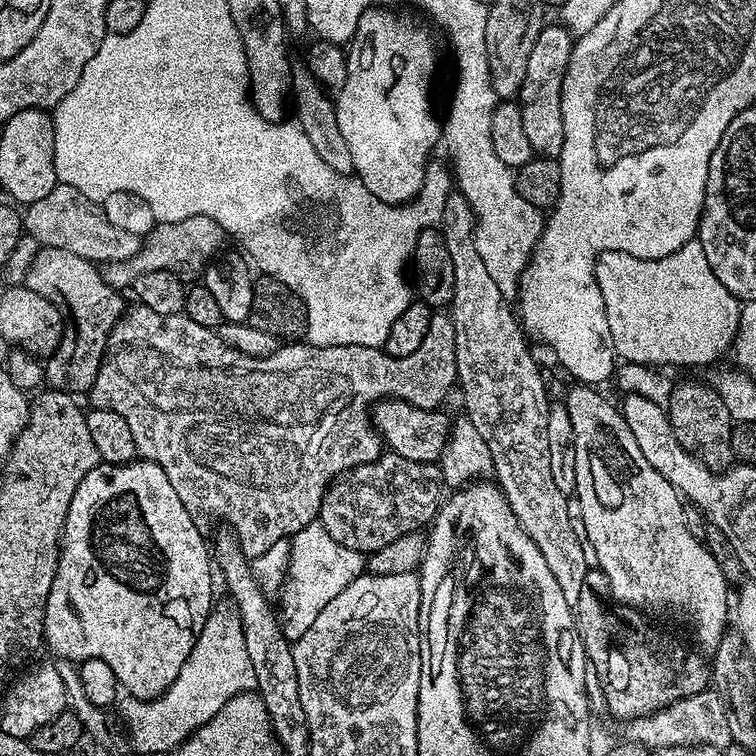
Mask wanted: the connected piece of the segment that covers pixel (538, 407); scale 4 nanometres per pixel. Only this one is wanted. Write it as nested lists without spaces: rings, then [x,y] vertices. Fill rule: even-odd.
[[[459,190],[453,191],[452,195],[446,198],[438,231],[446,242],[450,262],[454,265],[454,294],[450,315],[454,322],[454,358],[458,392],[464,395],[463,411],[478,433],[482,434],[483,441],[490,446],[494,478],[508,505],[514,511],[519,524],[530,535],[531,541],[542,552],[555,582],[565,595],[566,604],[575,608],[583,579],[586,578],[590,566],[583,555],[581,536],[576,535],[571,529],[566,507],[568,497],[558,490],[550,471],[550,450],[546,447],[546,418],[550,399],[548,400],[548,388],[544,385],[544,376],[540,373],[535,358],[528,353],[529,341],[519,319],[513,313],[512,316],[508,313],[502,290],[498,290],[494,278],[490,278],[486,265],[482,263],[482,257],[478,255],[476,220],[468,199]]]

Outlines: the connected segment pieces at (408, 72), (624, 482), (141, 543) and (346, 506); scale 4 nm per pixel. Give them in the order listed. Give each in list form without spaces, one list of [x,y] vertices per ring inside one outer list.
[[[373,6],[357,15],[356,29],[350,43],[347,45],[346,51],[348,53],[346,86],[342,86],[342,90],[335,93],[334,103],[338,114],[338,130],[342,130],[342,139],[345,140],[346,146],[350,150],[352,171],[356,179],[364,183],[366,190],[370,190],[370,194],[374,194],[374,198],[378,198],[387,204],[406,204],[422,190],[424,175],[430,163],[428,155],[431,154],[432,147],[435,144],[439,145],[442,140],[441,121],[438,116],[432,113],[432,79],[436,76],[436,48],[432,45],[431,38],[414,21],[407,20],[406,17],[399,16],[396,12],[387,12],[384,8]]]
[[[579,382],[573,383],[571,385],[573,388],[569,390],[568,397],[562,400],[562,403],[565,408],[567,408],[568,413],[570,414],[570,422],[574,425],[574,474],[576,475],[576,497],[578,498],[578,502],[582,506],[582,522],[584,523],[584,535],[590,538],[590,546],[594,546],[594,554],[596,555],[595,567],[599,568],[600,571],[606,574],[606,578],[608,579],[608,585],[610,586],[610,590],[612,591],[611,599],[618,604],[627,604],[630,608],[638,608],[643,610],[645,613],[653,614],[652,612],[661,612],[664,616],[673,616],[674,619],[677,620],[678,623],[681,624],[684,628],[689,628],[690,631],[696,635],[695,643],[698,645],[699,651],[704,654],[711,654],[718,650],[718,642],[722,640],[725,632],[729,631],[730,628],[730,596],[728,600],[728,591],[730,591],[730,585],[728,583],[727,578],[723,576],[722,568],[715,562],[714,555],[710,554],[710,550],[704,544],[703,540],[699,540],[698,538],[694,538],[694,534],[690,534],[690,530],[686,530],[686,521],[682,518],[682,510],[684,509],[685,501],[682,499],[679,492],[676,491],[676,487],[670,483],[669,480],[666,479],[662,474],[658,472],[654,468],[654,466],[650,466],[646,458],[642,456],[642,452],[638,448],[638,443],[634,440],[634,435],[630,432],[630,427],[627,425],[626,418],[623,416],[621,409],[617,407],[616,404],[612,405],[610,401],[607,400],[606,397],[603,396],[603,391],[597,390],[595,387],[589,386],[587,384],[581,384]]]
[[[136,458],[131,463],[122,465],[96,465],[82,482],[78,482],[78,490],[74,490],[74,498],[70,498],[70,510],[66,514],[64,535],[60,541],[60,561],[54,574],[54,586],[50,586],[50,594],[44,611],[44,640],[57,653],[59,659],[79,662],[82,660],[104,660],[110,670],[120,680],[120,687],[127,695],[137,696],[139,700],[154,700],[178,678],[186,658],[190,658],[190,650],[194,650],[196,640],[200,636],[206,618],[212,613],[212,576],[214,577],[214,561],[210,555],[206,536],[200,533],[201,525],[193,520],[191,514],[182,506],[174,486],[170,486],[170,478],[166,478],[166,470],[152,460]]]
[[[381,454],[377,460],[351,468],[349,472],[328,485],[328,493],[322,498],[318,523],[326,526],[326,530],[330,530],[330,538],[334,538],[334,542],[350,550],[358,550],[365,554],[382,550],[382,546],[390,546],[394,538],[402,538],[402,534],[419,532],[435,520],[442,503],[440,491],[445,491],[446,488],[440,470],[439,463],[410,462],[410,458]]]

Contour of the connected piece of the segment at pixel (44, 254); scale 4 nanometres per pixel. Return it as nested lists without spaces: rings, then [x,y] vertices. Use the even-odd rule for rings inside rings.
[[[43,246],[31,263],[24,284],[34,294],[42,294],[64,319],[62,338],[52,355],[43,361],[44,384],[53,392],[91,393],[110,334],[126,311],[126,303],[120,297],[123,295],[104,281],[101,269],[92,261],[78,258],[70,250]]]

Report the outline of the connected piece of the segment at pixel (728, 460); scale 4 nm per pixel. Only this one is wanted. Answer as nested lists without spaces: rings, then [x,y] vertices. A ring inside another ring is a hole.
[[[692,380],[686,381],[685,384],[677,383],[667,398],[666,411],[674,437],[681,443],[685,451],[692,453],[692,455],[702,461],[706,467],[713,470],[723,470],[733,466],[732,425],[734,421],[714,387],[708,384],[707,386],[704,384],[695,384]]]

